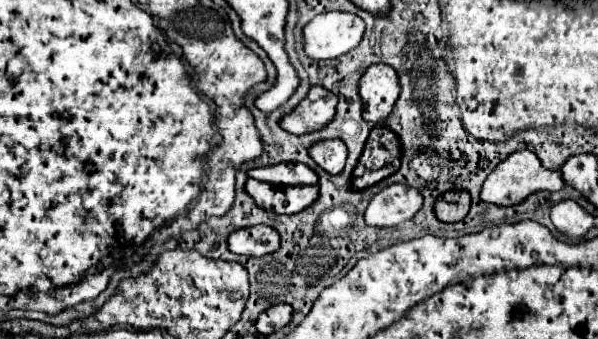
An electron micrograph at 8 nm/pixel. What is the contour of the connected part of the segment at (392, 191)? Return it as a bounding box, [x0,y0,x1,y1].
[366,183,424,227]

